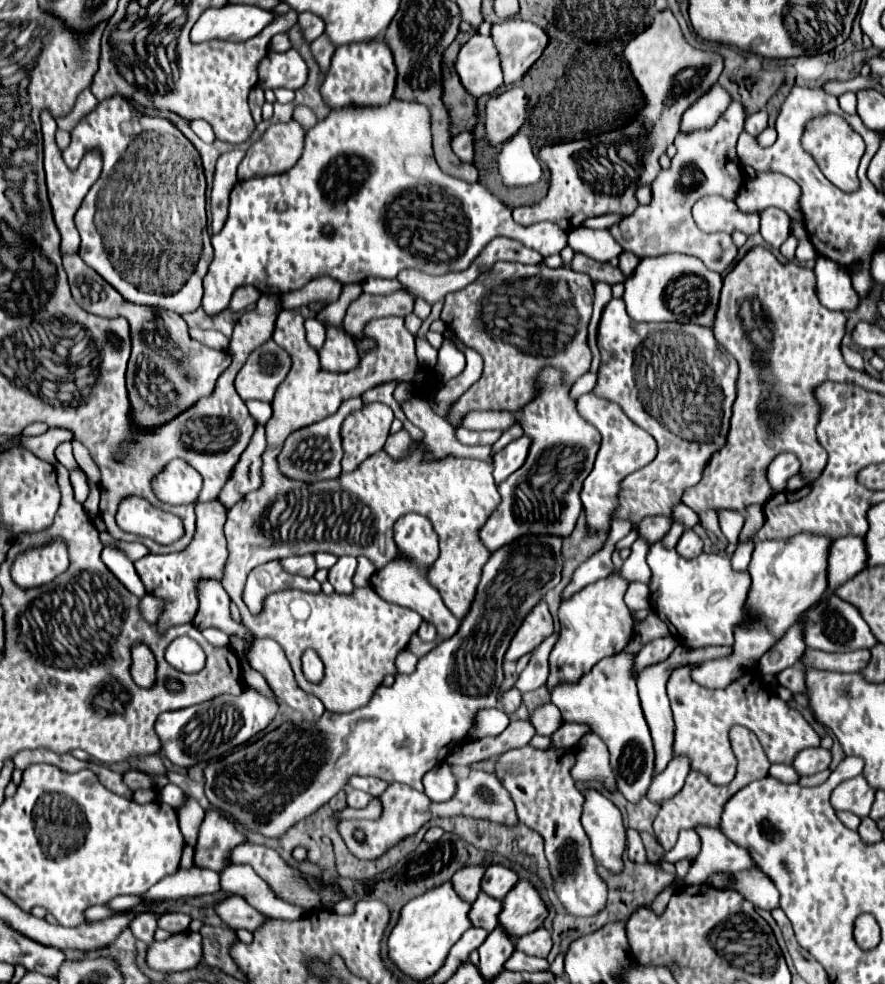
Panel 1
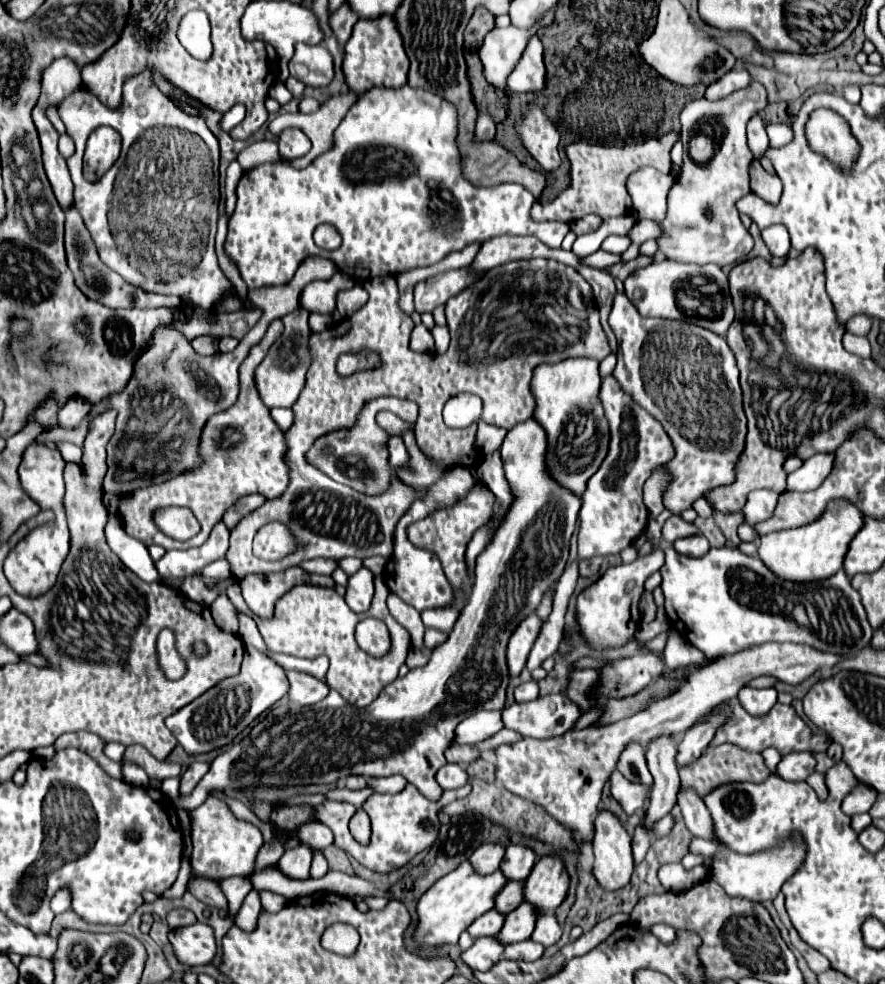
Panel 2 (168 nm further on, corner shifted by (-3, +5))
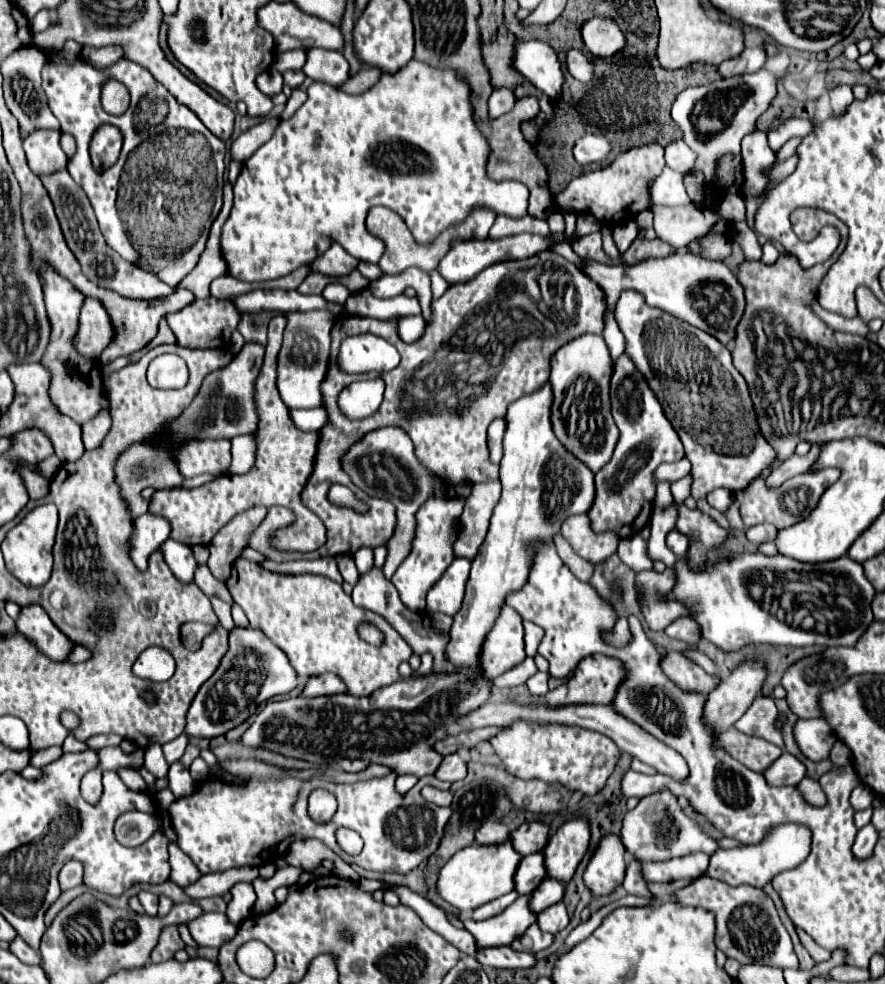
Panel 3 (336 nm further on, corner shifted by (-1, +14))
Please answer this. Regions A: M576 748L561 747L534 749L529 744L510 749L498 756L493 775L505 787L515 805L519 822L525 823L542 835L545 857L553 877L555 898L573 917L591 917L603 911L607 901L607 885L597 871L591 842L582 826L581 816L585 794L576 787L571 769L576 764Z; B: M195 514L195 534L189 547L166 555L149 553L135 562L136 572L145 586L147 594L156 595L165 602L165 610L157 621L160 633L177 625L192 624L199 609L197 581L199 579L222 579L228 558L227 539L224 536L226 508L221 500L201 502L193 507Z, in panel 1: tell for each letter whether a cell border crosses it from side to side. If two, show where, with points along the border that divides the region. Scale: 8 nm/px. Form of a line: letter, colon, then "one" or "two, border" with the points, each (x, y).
A: one
B: one

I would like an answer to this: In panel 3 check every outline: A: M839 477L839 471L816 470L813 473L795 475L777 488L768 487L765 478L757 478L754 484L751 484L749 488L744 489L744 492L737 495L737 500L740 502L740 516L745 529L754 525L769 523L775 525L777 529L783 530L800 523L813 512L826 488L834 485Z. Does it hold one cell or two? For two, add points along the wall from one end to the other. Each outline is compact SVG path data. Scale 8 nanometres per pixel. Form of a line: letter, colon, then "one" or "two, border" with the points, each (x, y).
A: one

